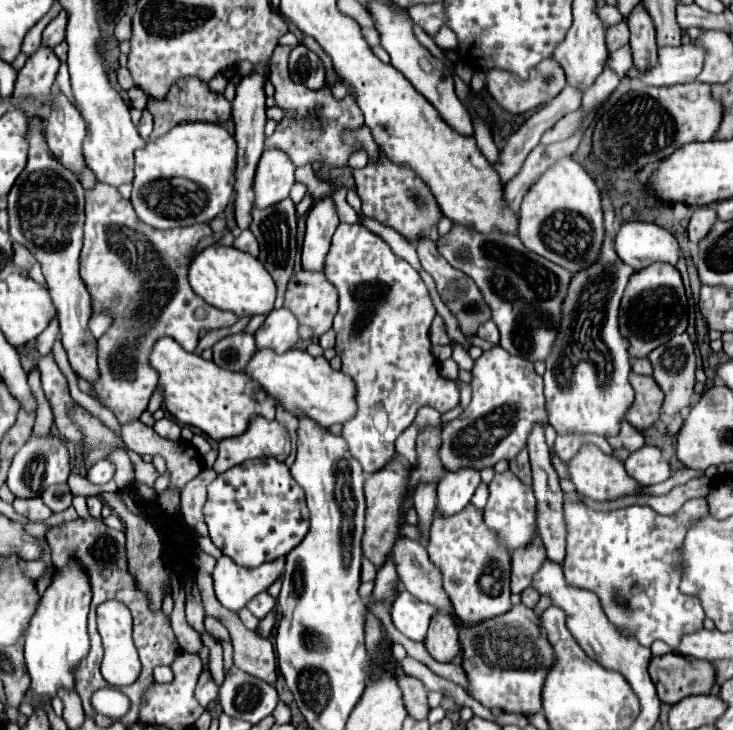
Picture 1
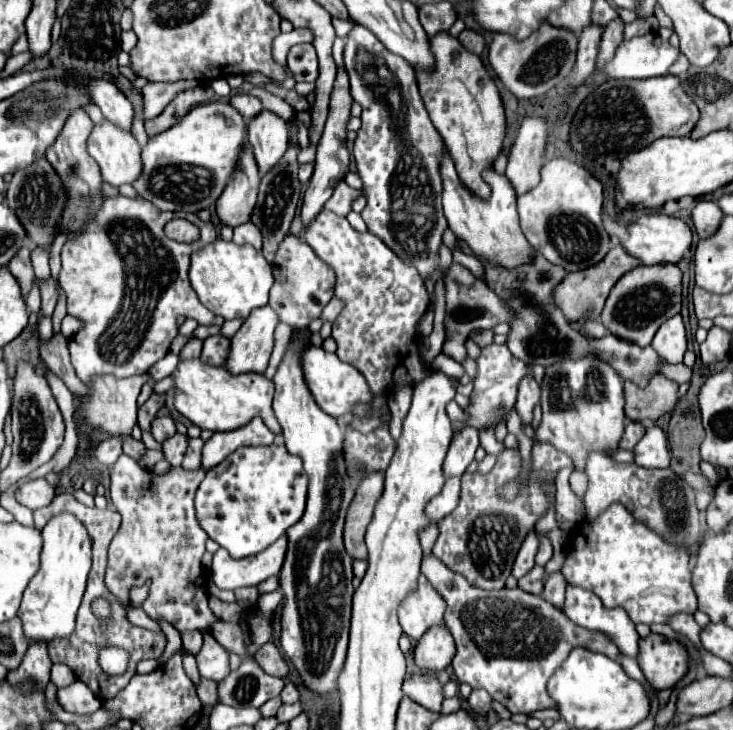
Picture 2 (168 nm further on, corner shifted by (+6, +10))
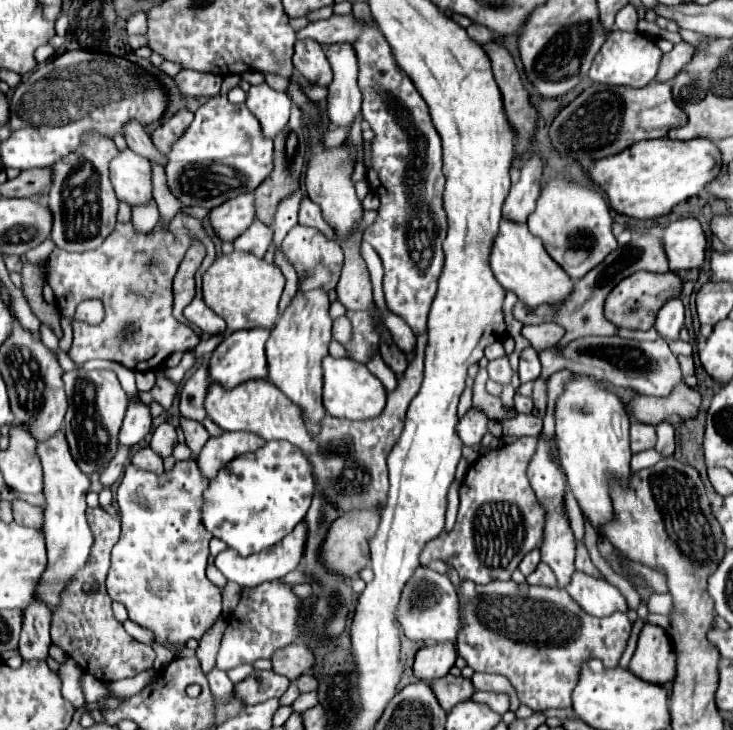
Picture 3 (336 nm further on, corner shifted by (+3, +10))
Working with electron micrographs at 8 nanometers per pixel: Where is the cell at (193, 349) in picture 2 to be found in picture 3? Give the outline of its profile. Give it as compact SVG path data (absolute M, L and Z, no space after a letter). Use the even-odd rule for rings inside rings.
M163 366L163 368L157 370L157 382L155 382L155 386L153 386L149 392L141 394L141 400L143 400L145 404L159 402L165 410L169 410L171 404L173 404L173 398L175 398L175 394L177 394L177 386L179 386L179 384L173 382L171 378L167 378L167 376L165 376L165 370L167 370L167 366Z

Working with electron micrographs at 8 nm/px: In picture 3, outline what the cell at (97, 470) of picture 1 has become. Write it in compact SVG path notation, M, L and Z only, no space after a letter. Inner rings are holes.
M143 402L129 404L129 410L119 432L119 446L137 446L149 434L149 430L151 430L149 406Z

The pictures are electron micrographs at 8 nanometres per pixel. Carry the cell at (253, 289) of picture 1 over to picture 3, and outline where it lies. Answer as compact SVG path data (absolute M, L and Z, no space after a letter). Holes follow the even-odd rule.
M233 250L231 254L221 254L219 258L215 258L215 262L203 274L203 300L215 314L219 314L227 322L227 332L255 328L255 326L273 328L277 322L277 304L283 288L285 288L285 276L275 264L267 264L261 258L255 258L253 254L239 252L239 250Z

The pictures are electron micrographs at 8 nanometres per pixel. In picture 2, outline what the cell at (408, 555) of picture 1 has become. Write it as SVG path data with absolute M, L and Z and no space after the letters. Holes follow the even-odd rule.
M436 556L424 558L422 574L428 576L432 586L448 604L444 624L448 626L458 648L452 660L458 682L488 690L490 696L496 702L504 704L512 714L530 714L542 708L556 708L556 702L546 690L546 682L556 672L556 668L560 668L560 662L568 658L574 646L606 654L612 660L620 658L620 650L604 632L592 632L576 626L566 618L562 610L540 596L528 594L520 588L476 588L468 584L462 574L452 572L448 566L444 566L444 562L440 562Z

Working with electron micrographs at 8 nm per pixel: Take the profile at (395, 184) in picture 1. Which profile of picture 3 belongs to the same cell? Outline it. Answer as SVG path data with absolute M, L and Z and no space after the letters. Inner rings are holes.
M355 16L359 22L361 34L353 42L353 50L359 60L359 88L363 94L363 118L371 124L375 138L371 140L371 166L367 170L367 182L371 192L379 196L381 204L377 210L377 220L365 230L363 240L367 240L383 260L385 278L383 292L385 302L391 312L401 316L415 334L421 334L427 328L427 314L431 302L437 292L439 276L443 272L443 240L447 236L447 214L443 208L443 190L445 190L445 174L441 170L441 138L431 124L429 110L421 94L417 92L411 78L397 66L395 56L391 52L389 42L377 24L367 24L363 18Z

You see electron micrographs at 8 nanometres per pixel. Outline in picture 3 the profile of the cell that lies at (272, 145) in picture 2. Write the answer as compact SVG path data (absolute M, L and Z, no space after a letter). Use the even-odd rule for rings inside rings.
M261 84L261 86L251 86L245 104L251 110L251 114L259 120L263 136L275 140L279 130L283 130L283 126L287 126L289 122L289 110L293 102L287 94L277 92L267 84Z

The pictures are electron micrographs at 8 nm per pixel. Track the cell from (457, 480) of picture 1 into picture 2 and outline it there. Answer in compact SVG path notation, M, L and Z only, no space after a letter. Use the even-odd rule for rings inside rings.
M464 426L464 430L460 430L450 442L450 450L444 460L444 476L462 476L466 472L466 466L474 460L478 446L478 430Z

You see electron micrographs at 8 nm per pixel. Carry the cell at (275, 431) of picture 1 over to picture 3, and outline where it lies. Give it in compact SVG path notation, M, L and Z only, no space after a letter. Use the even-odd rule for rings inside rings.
M223 432L217 438L209 438L207 444L203 446L203 450L197 458L199 470L203 472L205 478L213 480L221 466L231 462L239 454L261 448L263 444L265 444L265 440L253 432Z

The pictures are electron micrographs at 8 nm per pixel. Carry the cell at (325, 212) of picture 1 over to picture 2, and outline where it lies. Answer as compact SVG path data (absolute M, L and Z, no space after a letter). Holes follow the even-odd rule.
M338 68L336 80L334 80L334 88L330 94L330 108L328 108L328 120L326 120L326 128L324 134L318 142L318 152L316 152L316 168L314 174L310 178L308 190L304 192L304 200L302 200L302 220L304 226L308 226L308 222L312 222L312 218L316 218L316 214L324 208L326 200L332 196L336 184L340 178L344 178L350 170L350 150L346 144L346 124L350 120L350 108L352 108L354 100L350 96L350 84L348 84L348 72L346 68Z

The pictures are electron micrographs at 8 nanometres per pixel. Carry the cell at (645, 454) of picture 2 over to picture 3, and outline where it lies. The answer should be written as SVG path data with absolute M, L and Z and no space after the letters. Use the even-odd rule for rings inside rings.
M661 422L657 426L655 450L659 450L663 456L671 456L675 452L675 428L669 422Z

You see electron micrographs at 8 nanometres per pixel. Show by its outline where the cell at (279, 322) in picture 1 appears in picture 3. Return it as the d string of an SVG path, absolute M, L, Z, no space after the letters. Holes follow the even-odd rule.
M251 328L251 330L237 330L237 332L231 332L229 336L225 336L225 340L211 354L211 366L209 366L211 380L217 380L223 386L233 388L233 386L253 380L253 378L267 378L265 342L269 340L269 334L271 334L271 330L267 330L267 328Z

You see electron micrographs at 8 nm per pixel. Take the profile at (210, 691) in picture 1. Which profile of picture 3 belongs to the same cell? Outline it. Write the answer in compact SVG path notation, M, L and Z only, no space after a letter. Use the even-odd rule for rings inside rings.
M283 580L265 582L251 590L243 590L241 602L235 608L231 622L223 634L221 648L217 654L217 668L231 670L239 664L251 664L259 658L271 658L275 650L295 642L303 632L299 626L299 598L291 592L291 586Z

